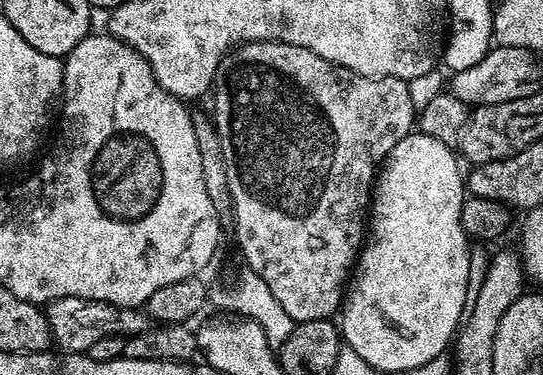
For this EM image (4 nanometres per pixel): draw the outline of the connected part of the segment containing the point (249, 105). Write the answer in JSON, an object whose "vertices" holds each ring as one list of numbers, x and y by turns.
{"vertices":[[244,42,235,46,218,65,218,75,214,77,212,95,214,94,214,110,212,117,218,126,220,140,224,144,224,160,228,172,228,188,234,204,234,234,238,237,238,246,246,257,245,265,272,288,272,296,280,300,280,308,288,312,291,323,330,318,339,313,344,302,344,291,352,277,359,253,368,234,368,207,372,202,372,191,376,175,386,161,386,157,400,144,406,134,416,126,416,111,410,95,410,83,403,78,369,78,360,76,343,66,324,60,324,56,316,56,316,52,308,52,308,48,300,48,283,42]]}

